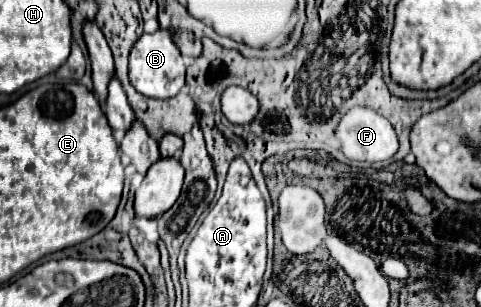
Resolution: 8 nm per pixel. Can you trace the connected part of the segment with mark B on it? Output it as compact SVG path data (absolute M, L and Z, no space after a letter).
M158 29L152 35L144 33L136 41L136 45L130 53L130 83L138 93L142 93L146 97L154 97L154 99L176 97L178 91L184 87L184 77L186 77L186 67L182 63L180 51L174 45L168 31Z

